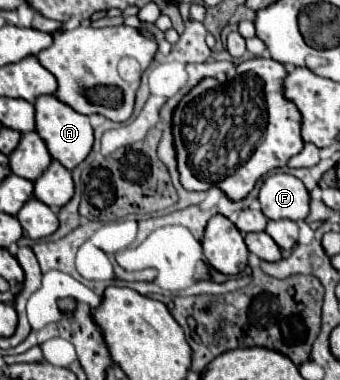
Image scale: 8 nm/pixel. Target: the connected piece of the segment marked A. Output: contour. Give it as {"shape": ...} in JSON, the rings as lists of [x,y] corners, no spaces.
{"shape":[[[41,95],[35,103],[35,117],[37,117],[37,133],[47,143],[47,149],[55,161],[59,161],[69,171],[75,169],[91,151],[93,147],[93,127],[87,115],[77,113],[67,103],[59,101],[55,95]]]}

